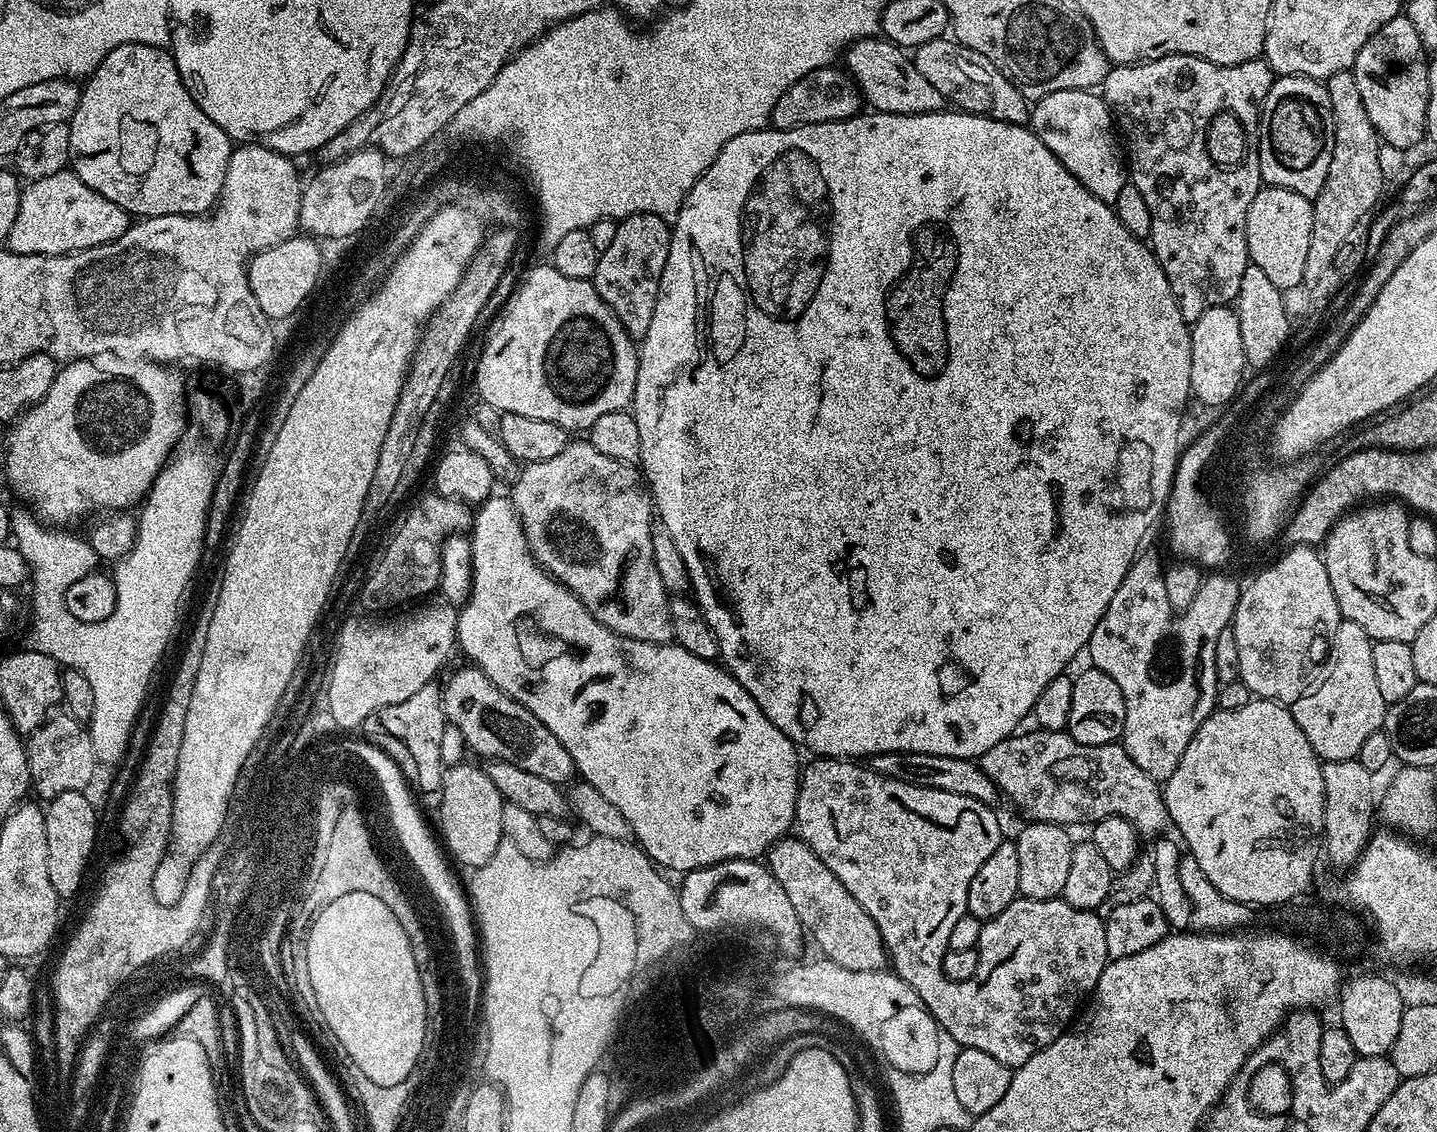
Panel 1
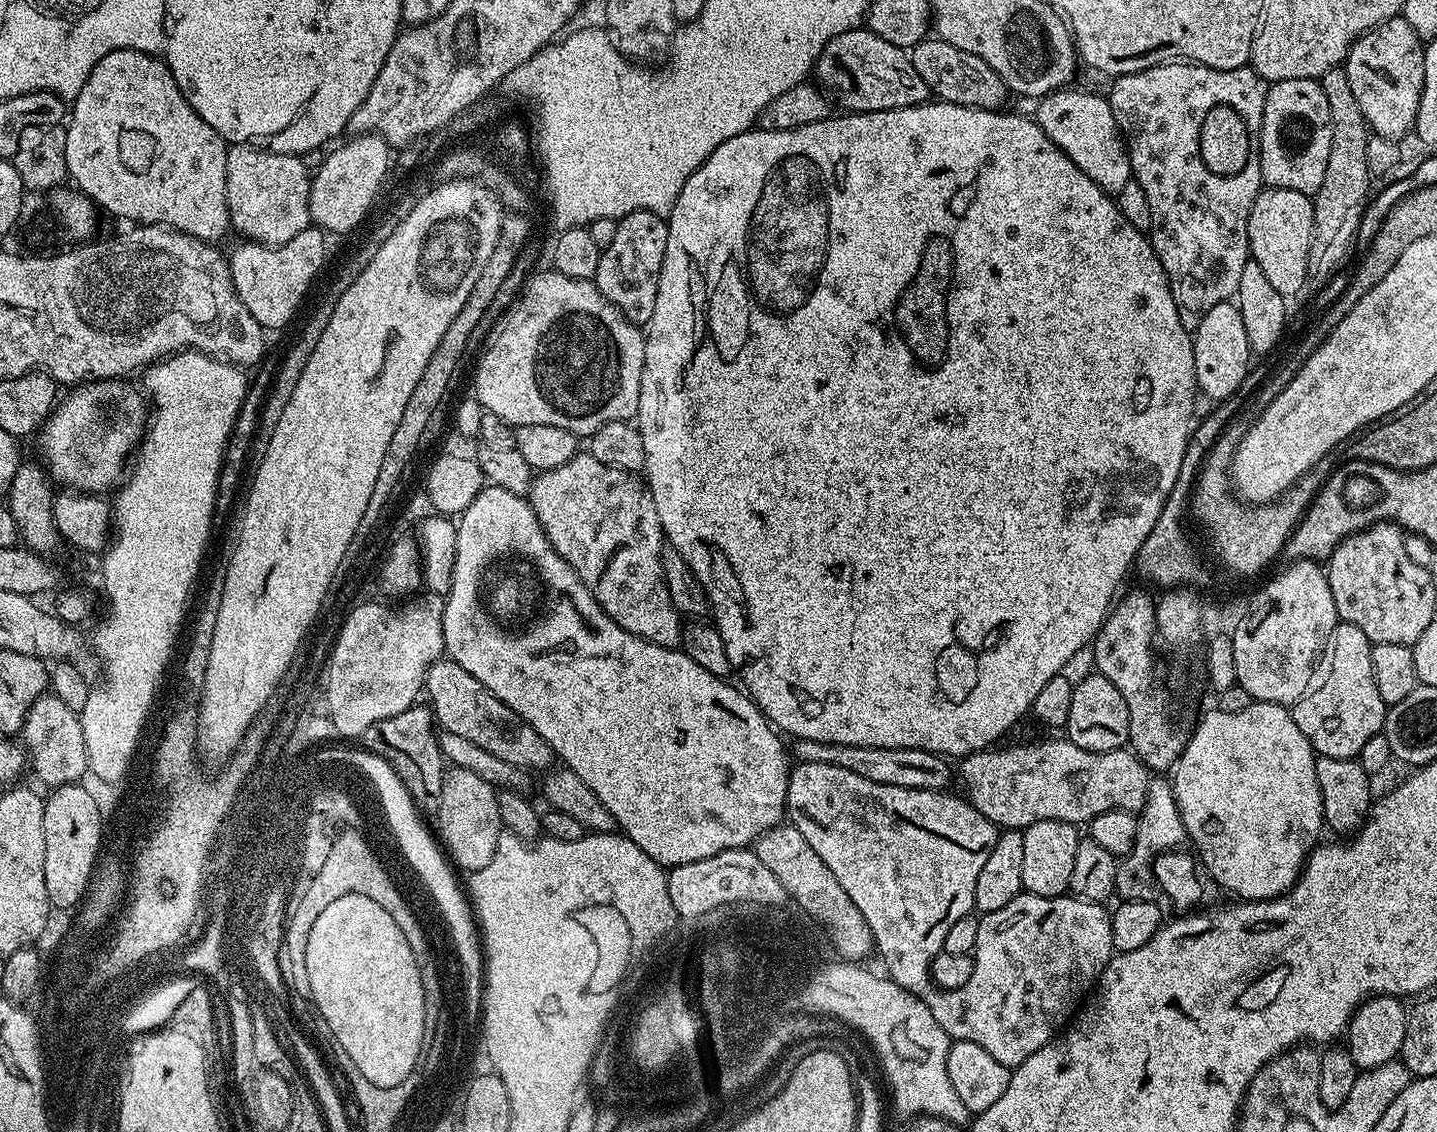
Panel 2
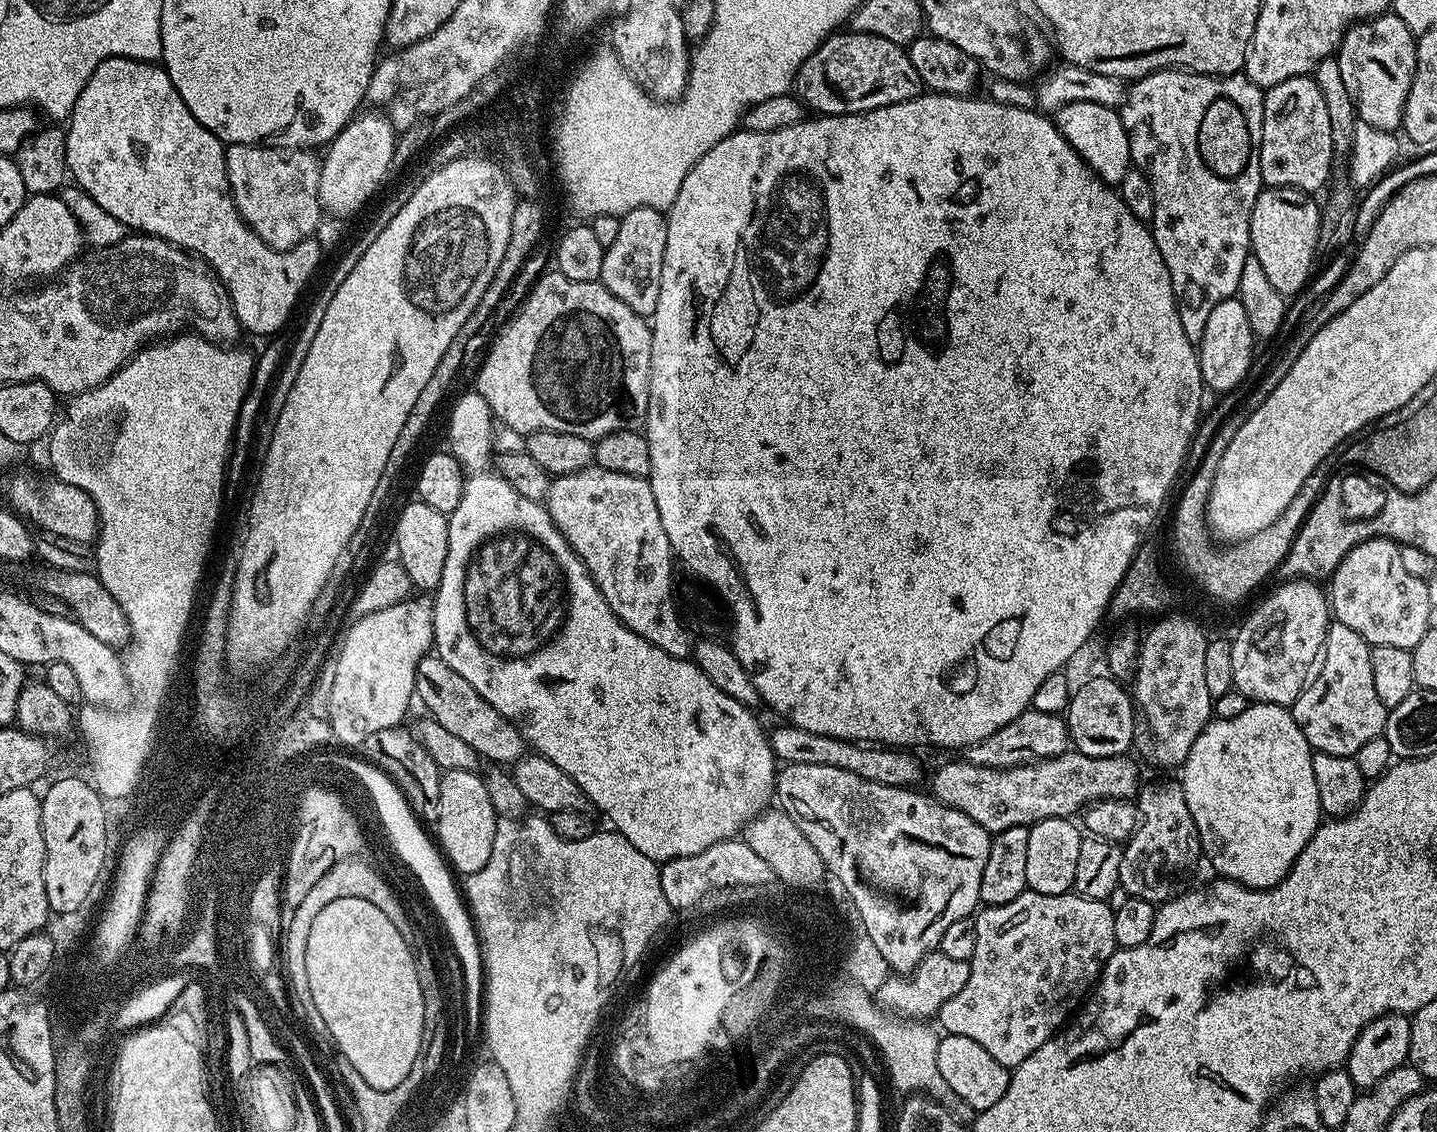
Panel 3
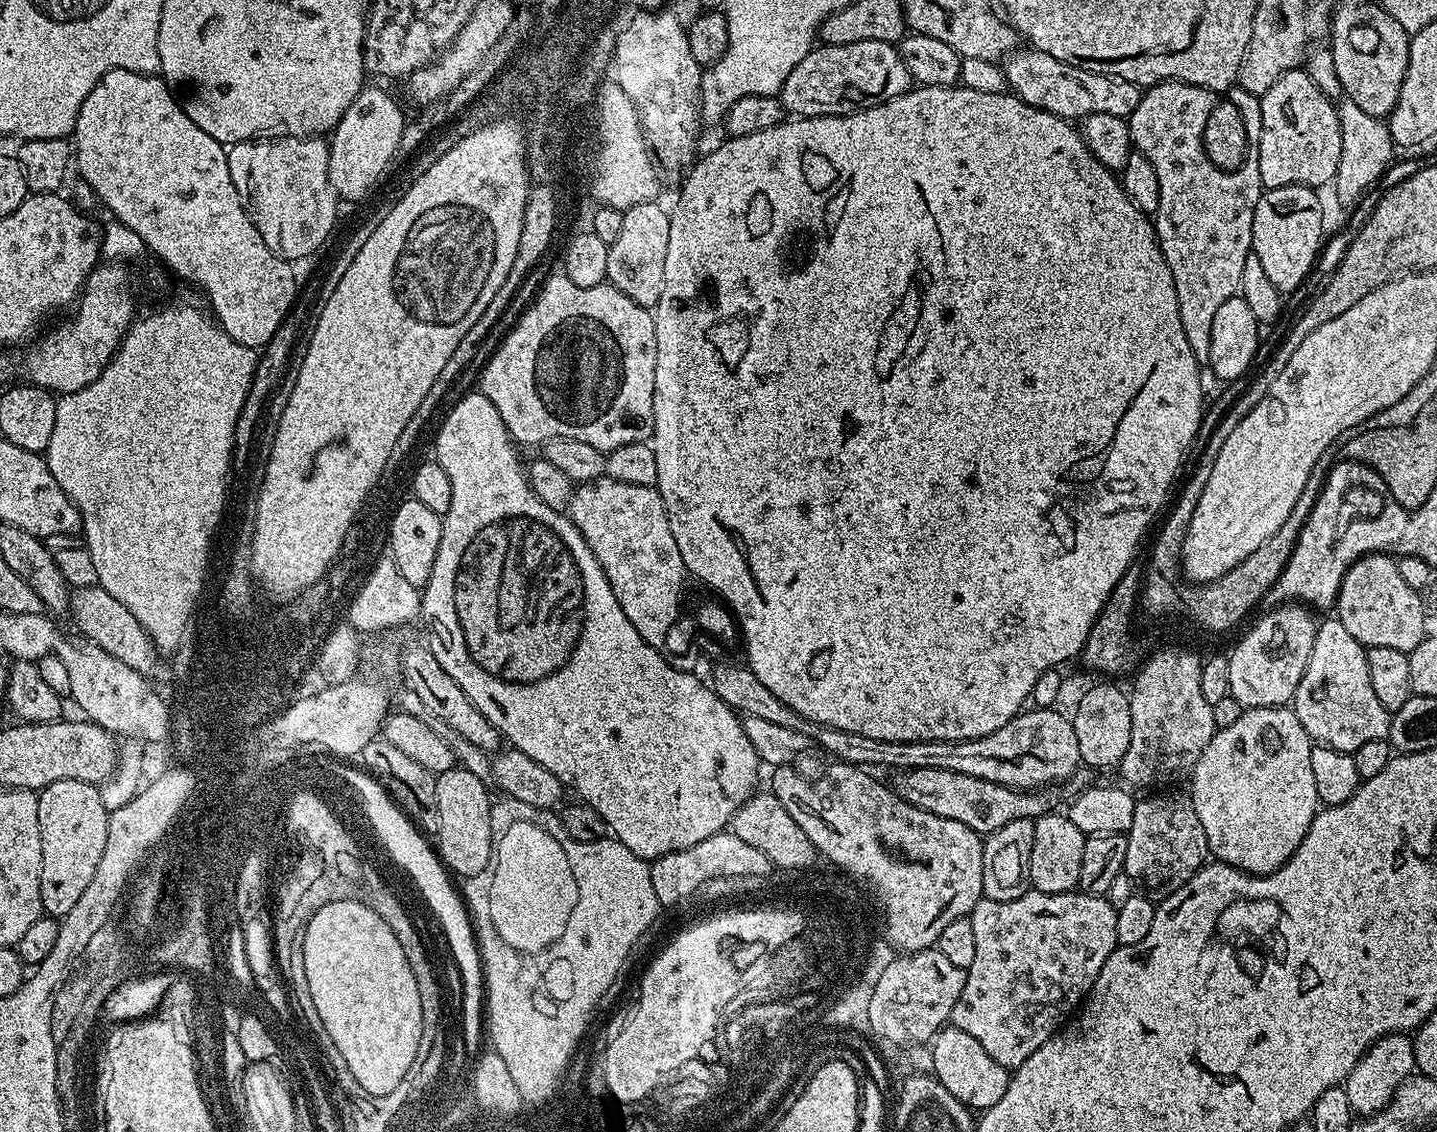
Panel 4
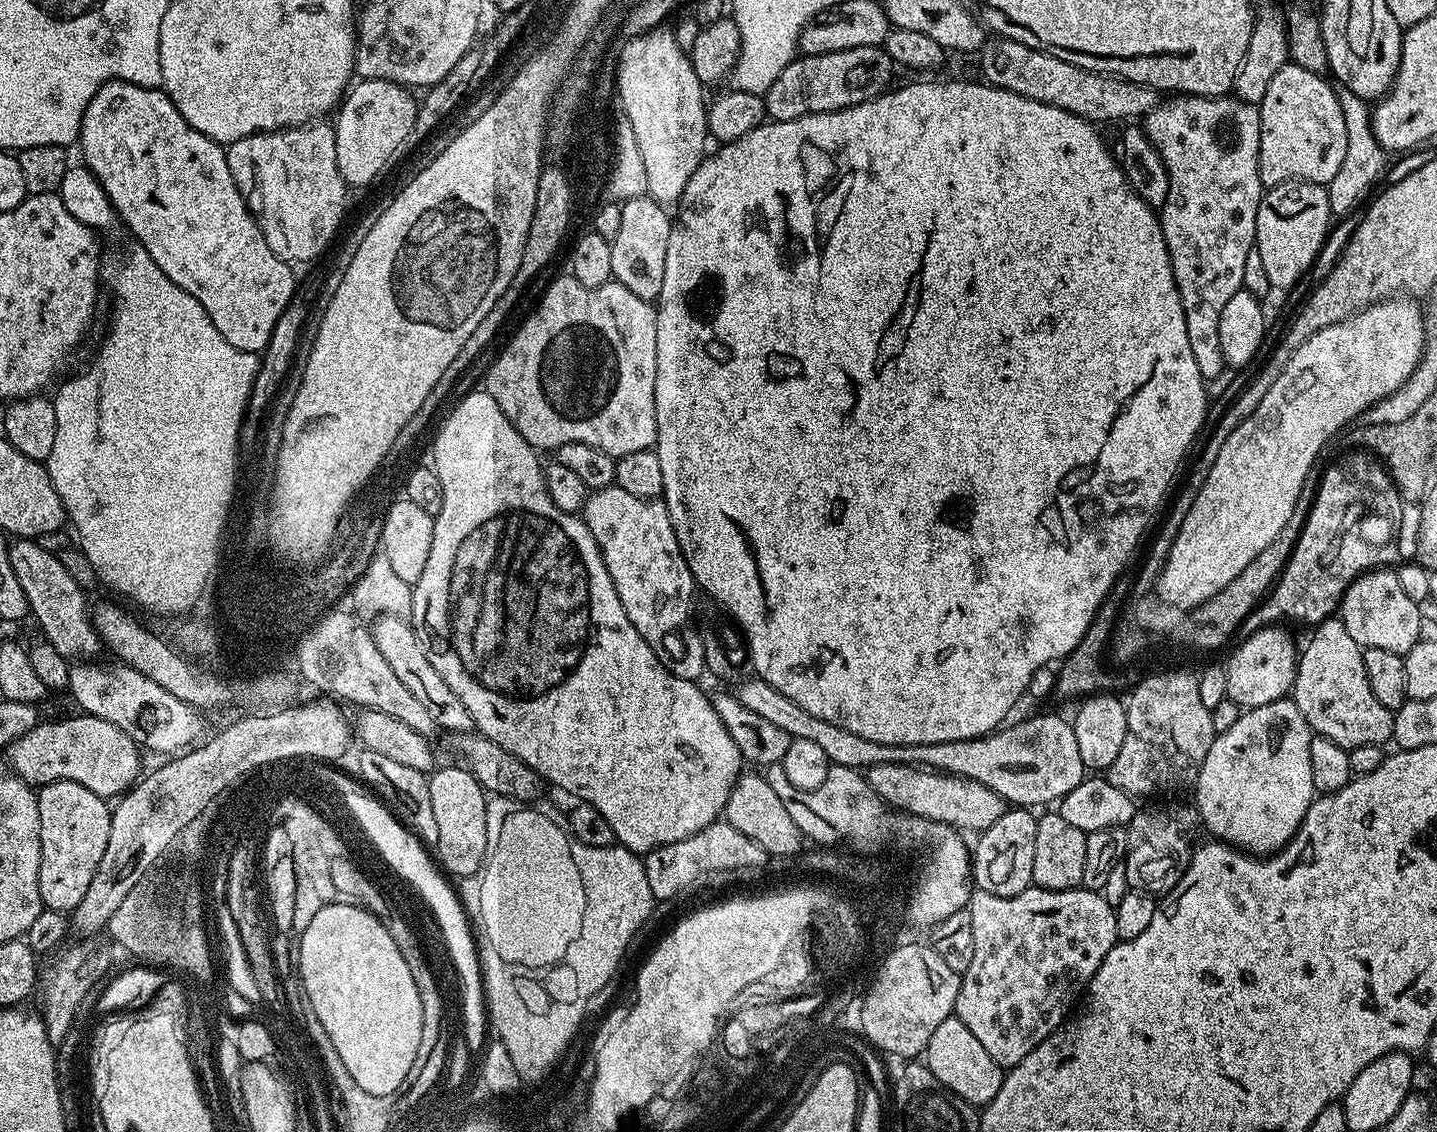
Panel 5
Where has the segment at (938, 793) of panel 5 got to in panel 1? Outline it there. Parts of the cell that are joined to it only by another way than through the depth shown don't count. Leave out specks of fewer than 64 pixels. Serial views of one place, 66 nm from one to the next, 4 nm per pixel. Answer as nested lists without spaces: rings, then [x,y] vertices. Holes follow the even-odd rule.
[[[1031,731],[1013,734],[1007,740],[998,742],[998,746],[990,746],[986,754],[978,757],[981,770],[1000,787],[1007,803],[1009,800],[1018,811],[1025,812],[1029,821],[1073,826],[1072,824],[1087,825],[1107,816],[1121,816],[1132,824],[1137,837],[1144,839],[1145,836],[1146,839],[1152,840],[1155,836],[1165,836],[1174,842],[1180,840],[1180,831],[1176,829],[1175,821],[1166,810],[1161,785],[1154,778],[1150,778],[1150,774],[1143,772],[1134,762],[1134,758],[1130,758],[1130,754],[1126,754],[1123,743],[1086,746],[1082,742],[1074,742],[1074,738],[1068,735],[1067,731]]]

